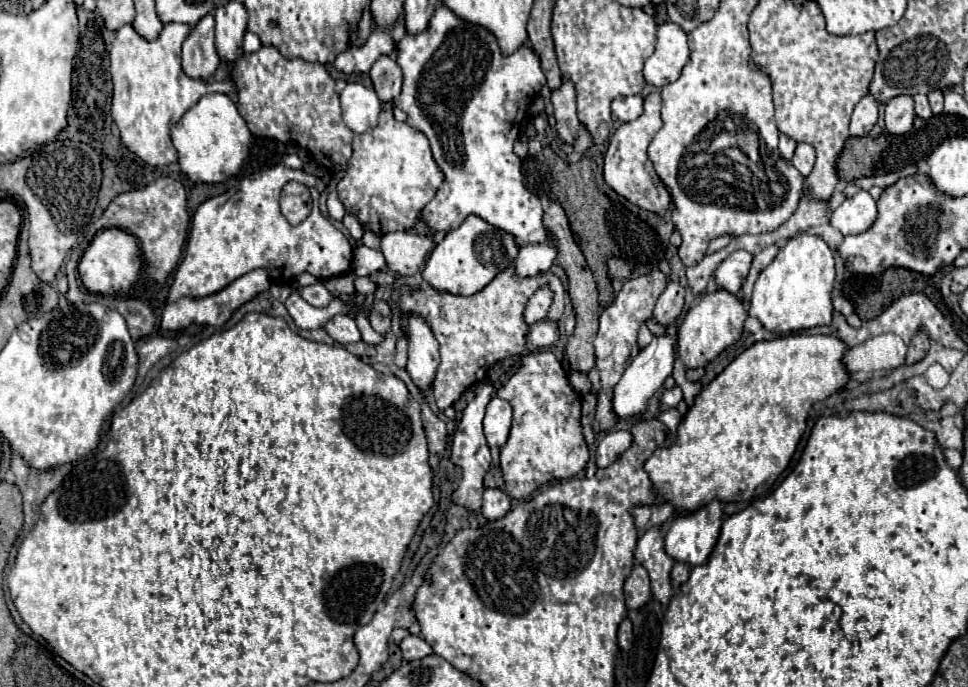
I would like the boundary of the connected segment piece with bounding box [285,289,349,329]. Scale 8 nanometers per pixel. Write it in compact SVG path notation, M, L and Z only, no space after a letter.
M295 289L291 293L291 297L285 301L285 307L301 329L319 329L337 313L349 313L349 307L341 299L333 299L325 307L311 307L305 299L299 297L299 293Z

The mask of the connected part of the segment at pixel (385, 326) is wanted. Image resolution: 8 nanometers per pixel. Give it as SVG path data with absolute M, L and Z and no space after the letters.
M371 311L369 313L369 321L373 325L373 329L381 335L387 335L391 331L391 319L389 317L383 317L379 311Z

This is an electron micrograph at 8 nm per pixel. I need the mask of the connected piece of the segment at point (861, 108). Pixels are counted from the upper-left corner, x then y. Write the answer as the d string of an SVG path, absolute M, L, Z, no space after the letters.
M867 93L853 109L851 125L849 125L851 135L857 135L857 137L867 135L871 127L877 123L877 117L879 117L879 101L871 93Z

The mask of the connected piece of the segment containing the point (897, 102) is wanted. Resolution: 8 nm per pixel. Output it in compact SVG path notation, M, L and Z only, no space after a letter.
M897 95L885 101L885 129L891 135L903 135L911 131L915 109L911 95Z

